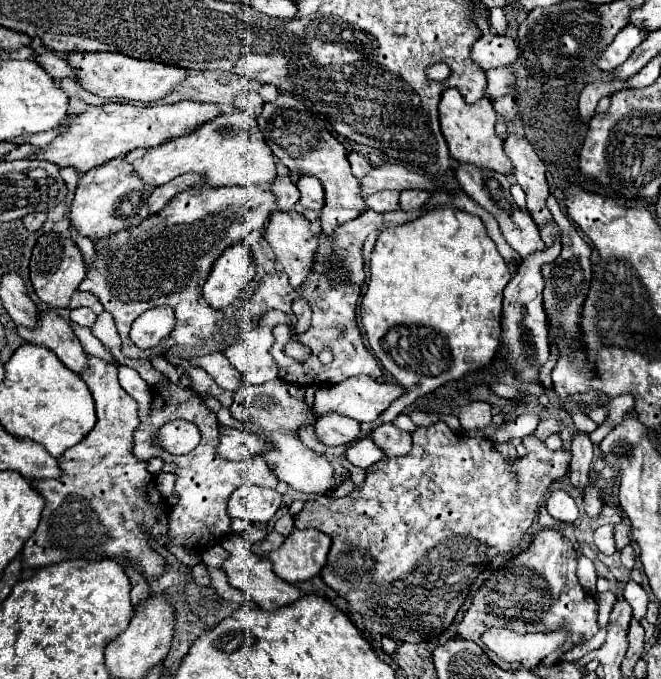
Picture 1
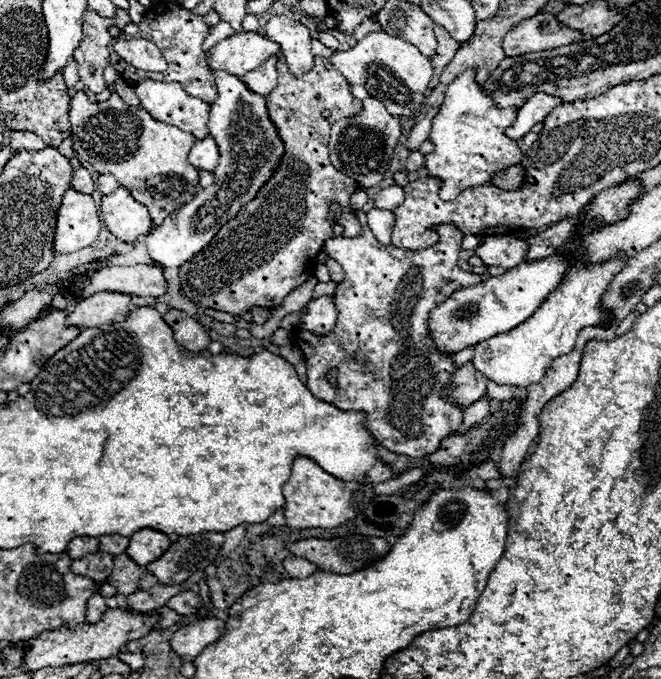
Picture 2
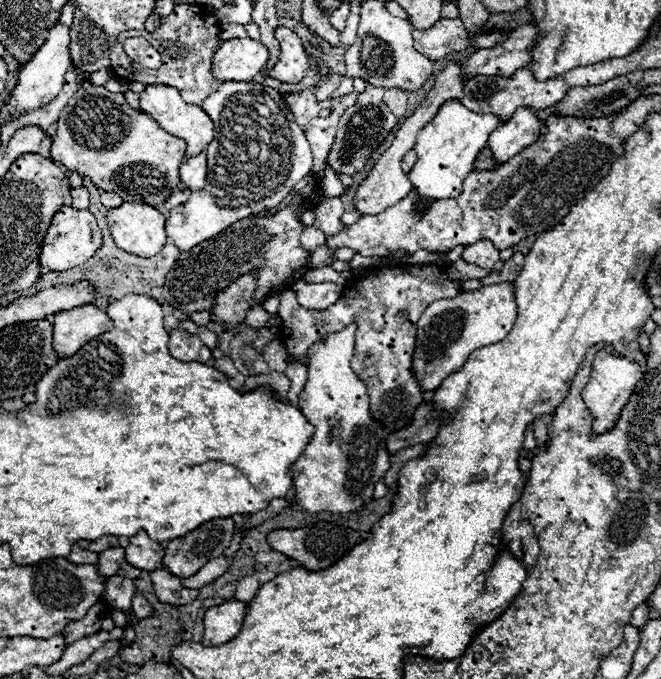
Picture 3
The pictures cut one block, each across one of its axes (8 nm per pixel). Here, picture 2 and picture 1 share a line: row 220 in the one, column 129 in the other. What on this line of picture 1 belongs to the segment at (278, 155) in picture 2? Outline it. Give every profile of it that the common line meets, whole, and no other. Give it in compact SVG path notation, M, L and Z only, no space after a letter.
M118 156L108 164L96 166L80 176L74 200L68 210L68 220L80 234L90 240L106 238L108 234L128 230L130 226L140 224L150 214L148 196L150 188L144 184L144 180L140 180L140 176L136 176L132 164Z

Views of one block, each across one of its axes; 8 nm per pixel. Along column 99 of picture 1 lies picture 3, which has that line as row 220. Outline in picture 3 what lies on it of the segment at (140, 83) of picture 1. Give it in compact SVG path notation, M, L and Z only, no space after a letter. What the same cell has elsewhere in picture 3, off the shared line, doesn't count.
M62 206L58 214L52 218L52 224L44 236L40 266L48 268L50 272L66 272L86 264L100 246L102 246L102 234L90 210L74 210L70 206Z

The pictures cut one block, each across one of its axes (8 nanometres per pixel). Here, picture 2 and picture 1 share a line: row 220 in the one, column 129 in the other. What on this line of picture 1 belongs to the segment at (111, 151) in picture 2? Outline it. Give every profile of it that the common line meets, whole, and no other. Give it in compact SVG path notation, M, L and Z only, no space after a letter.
M232 108L232 114L222 114L216 120L202 124L188 136L160 144L160 148L132 150L126 160L148 186L162 186L180 174L198 172L204 176L202 186L258 184L262 188L270 188L272 180L278 176L274 156L264 142L264 136L256 124L256 116L244 112L242 108Z

